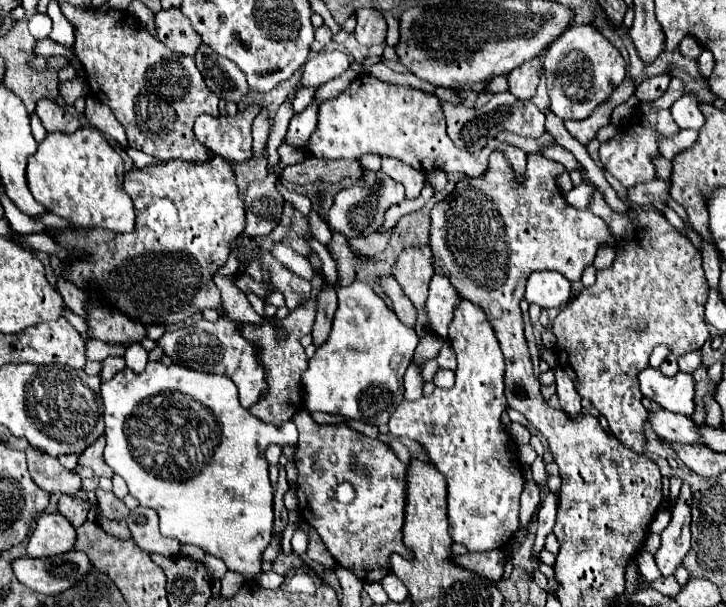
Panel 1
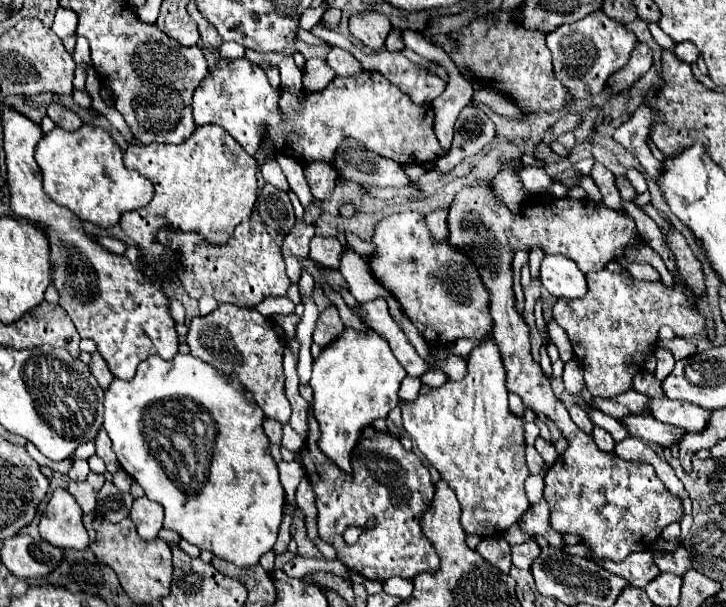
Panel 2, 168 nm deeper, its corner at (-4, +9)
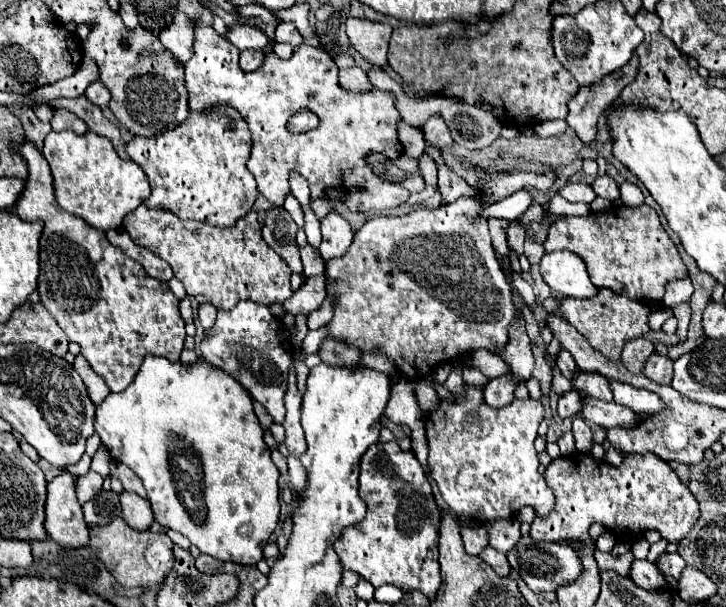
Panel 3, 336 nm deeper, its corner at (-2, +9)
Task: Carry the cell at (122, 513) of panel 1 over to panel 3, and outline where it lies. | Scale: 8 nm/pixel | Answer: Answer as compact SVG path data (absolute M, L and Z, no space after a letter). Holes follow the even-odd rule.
M100 492L90 502L84 504L84 520L88 526L104 526L110 520L122 516L118 494L114 492Z

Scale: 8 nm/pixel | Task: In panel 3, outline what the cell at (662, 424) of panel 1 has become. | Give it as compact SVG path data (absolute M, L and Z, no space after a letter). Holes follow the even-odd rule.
M570 390L570 392L566 392L566 394L560 396L560 400L558 400L558 414L562 418L578 416L580 414L580 406L582 406L580 394L576 390Z

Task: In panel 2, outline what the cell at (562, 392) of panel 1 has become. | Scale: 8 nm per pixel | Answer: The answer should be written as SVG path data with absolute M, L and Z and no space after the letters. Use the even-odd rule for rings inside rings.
M572 404L570 408L568 408L568 412L570 412L570 416L572 416L572 420L576 422L576 426L580 428L580 430L584 430L584 432L592 432L592 428L594 428L594 424L592 424L592 420L588 418L588 414L578 406L578 404Z

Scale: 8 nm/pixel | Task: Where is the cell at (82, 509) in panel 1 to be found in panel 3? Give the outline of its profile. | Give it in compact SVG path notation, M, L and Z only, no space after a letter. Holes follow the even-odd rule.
M92 470L84 476L80 476L76 482L76 494L78 494L80 504L86 504L94 494L98 494L102 490L102 482L104 482L104 478Z

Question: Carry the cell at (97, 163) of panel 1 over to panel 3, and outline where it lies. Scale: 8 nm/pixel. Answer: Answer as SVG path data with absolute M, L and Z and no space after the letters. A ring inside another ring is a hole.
M70 130L50 132L44 138L42 154L54 176L58 206L102 232L120 228L122 220L150 196L150 184L144 170L132 160L122 160L114 152L110 140L94 132L84 136Z

